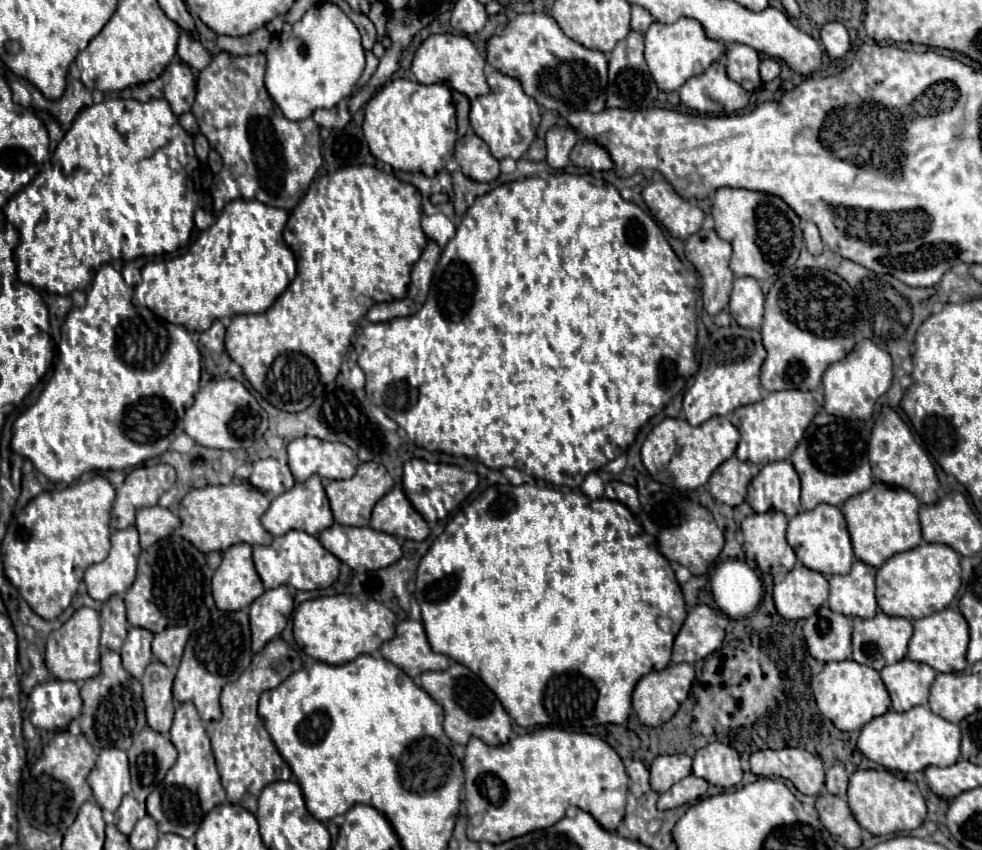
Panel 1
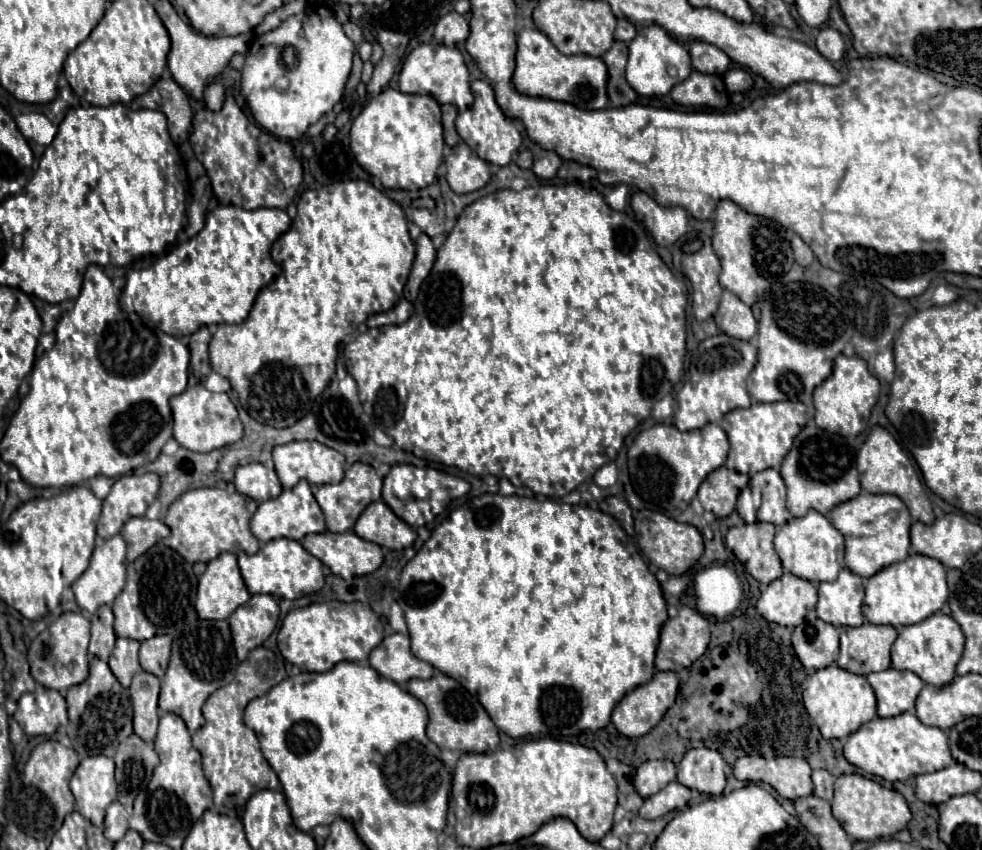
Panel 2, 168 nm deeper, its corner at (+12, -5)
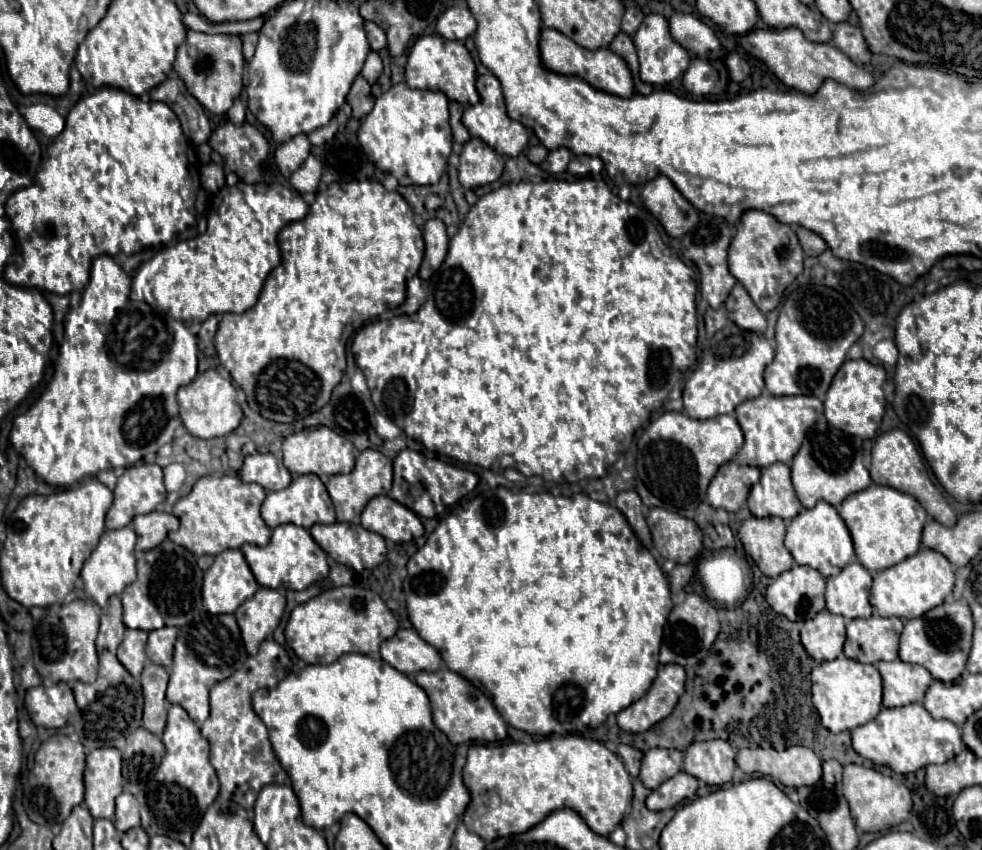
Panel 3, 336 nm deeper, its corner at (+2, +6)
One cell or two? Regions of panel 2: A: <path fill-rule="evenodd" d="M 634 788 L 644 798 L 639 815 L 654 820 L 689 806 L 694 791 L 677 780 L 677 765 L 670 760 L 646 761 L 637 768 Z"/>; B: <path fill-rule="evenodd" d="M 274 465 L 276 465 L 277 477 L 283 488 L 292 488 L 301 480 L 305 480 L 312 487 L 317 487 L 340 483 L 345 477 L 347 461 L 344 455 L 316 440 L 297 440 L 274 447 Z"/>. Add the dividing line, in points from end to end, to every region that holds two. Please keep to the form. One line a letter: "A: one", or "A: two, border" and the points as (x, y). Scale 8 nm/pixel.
A: two, border (676, 780), (668, 782), (654, 794), (644, 799)
B: one

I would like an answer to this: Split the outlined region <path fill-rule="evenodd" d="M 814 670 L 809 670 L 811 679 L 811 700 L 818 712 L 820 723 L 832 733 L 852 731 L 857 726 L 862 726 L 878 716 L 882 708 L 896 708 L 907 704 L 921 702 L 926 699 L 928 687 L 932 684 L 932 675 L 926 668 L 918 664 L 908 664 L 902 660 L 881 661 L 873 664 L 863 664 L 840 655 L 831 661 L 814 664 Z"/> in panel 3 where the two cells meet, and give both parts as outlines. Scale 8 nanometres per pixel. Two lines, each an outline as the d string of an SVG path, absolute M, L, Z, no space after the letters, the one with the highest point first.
M840 655L831 661L814 664L814 670L809 670L811 679L811 700L818 712L820 723L832 733L852 731L862 726L882 711L883 681L876 665L863 664Z
M892 660L877 662L876 668L883 681L883 707L902 707L926 699L932 675L923 666Z

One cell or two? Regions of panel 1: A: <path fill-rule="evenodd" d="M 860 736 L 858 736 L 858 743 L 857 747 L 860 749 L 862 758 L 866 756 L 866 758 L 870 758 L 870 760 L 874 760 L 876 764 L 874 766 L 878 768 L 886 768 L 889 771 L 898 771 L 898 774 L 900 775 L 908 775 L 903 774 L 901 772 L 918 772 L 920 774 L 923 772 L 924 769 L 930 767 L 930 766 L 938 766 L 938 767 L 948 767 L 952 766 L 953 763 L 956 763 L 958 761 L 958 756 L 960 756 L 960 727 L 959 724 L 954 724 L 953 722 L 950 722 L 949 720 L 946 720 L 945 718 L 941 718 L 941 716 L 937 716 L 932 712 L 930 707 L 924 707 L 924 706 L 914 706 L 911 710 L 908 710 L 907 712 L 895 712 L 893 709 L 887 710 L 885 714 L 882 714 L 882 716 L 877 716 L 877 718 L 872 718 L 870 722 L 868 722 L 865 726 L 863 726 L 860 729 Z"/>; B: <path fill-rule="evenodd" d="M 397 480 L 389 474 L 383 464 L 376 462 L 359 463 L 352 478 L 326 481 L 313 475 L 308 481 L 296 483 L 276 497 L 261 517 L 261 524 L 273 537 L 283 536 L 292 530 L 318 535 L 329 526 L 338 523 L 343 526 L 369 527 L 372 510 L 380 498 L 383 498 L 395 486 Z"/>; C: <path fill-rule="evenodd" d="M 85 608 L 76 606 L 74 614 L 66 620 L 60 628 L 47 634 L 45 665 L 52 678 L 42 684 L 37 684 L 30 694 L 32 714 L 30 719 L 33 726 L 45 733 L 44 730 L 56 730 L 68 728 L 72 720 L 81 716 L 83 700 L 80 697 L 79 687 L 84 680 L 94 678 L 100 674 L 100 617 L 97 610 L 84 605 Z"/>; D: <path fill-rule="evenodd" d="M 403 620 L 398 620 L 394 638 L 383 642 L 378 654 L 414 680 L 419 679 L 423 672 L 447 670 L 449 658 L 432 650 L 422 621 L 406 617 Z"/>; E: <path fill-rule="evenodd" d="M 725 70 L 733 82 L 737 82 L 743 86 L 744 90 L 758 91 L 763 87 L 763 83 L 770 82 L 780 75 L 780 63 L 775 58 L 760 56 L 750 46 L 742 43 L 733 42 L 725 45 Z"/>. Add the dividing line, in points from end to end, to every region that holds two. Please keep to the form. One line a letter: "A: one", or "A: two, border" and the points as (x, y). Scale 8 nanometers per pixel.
A: one
B: two, border (324, 482), (324, 491), (335, 522)
C: two, border (52, 678), (71, 680), (79, 684)
D: one
E: two, border (762, 56), (758, 70), (759, 77), (763, 82)

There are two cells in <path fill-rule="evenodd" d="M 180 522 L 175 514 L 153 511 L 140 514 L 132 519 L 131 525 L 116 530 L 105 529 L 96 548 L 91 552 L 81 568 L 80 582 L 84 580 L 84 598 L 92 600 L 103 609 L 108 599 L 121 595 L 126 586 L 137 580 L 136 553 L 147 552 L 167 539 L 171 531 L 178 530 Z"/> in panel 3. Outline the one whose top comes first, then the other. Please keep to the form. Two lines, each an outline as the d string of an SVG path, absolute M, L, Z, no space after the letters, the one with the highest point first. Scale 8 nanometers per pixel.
M153 511L135 516L131 527L137 534L135 551L142 553L160 545L171 531L178 530L180 522L175 514Z
M131 525L116 530L105 529L96 548L91 552L81 568L80 582L84 580L84 598L92 600L94 604L103 609L108 599L121 595L126 586L137 580L136 551L137 534Z

